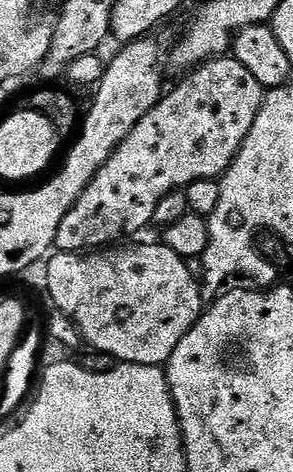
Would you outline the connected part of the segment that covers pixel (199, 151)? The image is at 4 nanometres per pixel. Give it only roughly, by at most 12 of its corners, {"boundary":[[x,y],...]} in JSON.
{"boundary":[[232,56],[190,69],[98,170],[56,249],[93,252],[217,180],[266,91]]}

